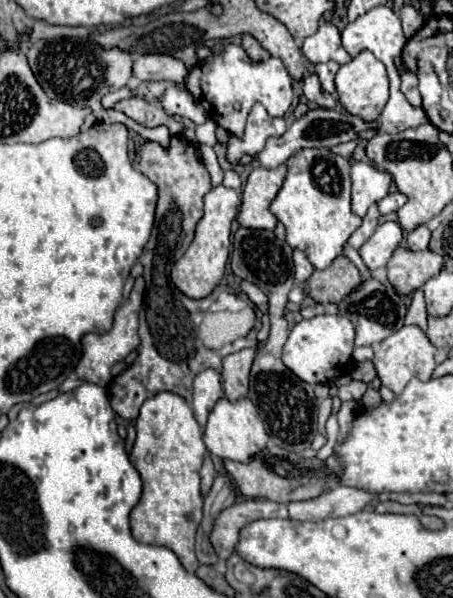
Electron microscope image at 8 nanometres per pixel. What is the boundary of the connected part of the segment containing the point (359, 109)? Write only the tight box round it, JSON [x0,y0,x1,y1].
[336,51,388,121]

